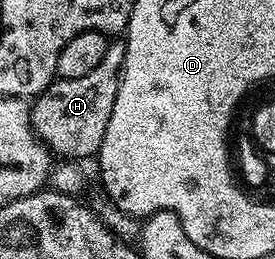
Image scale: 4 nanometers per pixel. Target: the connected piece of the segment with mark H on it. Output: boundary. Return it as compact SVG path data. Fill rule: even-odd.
M112 42L97 69L85 73L85 77L56 78L40 95L34 96L30 104L31 124L52 156L64 155L61 157L67 161L98 156L101 141L105 141L105 129L109 129L109 117L113 117L124 61L124 44Z

